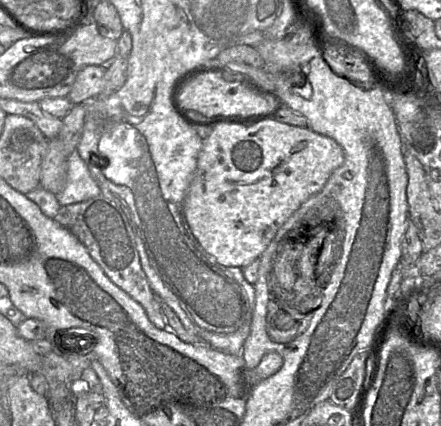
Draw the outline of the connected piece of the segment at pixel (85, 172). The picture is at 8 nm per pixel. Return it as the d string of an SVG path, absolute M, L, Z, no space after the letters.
M75 150L68 157L67 184L56 195L61 206L86 201L101 194L101 190L90 174L88 167Z

